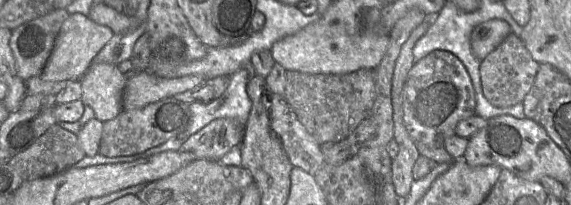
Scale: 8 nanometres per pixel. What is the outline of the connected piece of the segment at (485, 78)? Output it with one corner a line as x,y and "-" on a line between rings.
510,33
480,65
480,79
485,98
494,106
506,108
522,103
532,88
540,64
535,61
522,40

